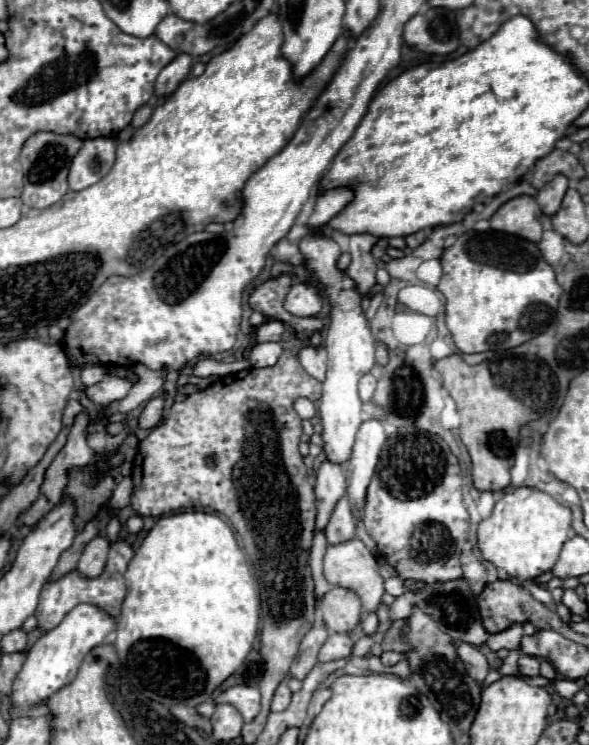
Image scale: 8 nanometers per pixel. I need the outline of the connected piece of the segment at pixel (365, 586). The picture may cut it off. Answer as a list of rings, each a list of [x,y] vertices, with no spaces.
[[[359,539],[345,541],[343,545],[329,545],[327,553],[325,553],[325,561],[323,561],[323,575],[331,585],[339,585],[339,587],[355,591],[367,613],[379,609],[381,597],[385,593],[383,577],[379,575],[379,567],[377,567],[375,557]]]

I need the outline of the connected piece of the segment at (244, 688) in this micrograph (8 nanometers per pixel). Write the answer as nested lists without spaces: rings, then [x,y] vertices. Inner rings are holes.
[[[235,685],[235,687],[227,689],[227,691],[223,691],[217,697],[217,703],[233,705],[243,715],[245,723],[249,723],[261,711],[261,693],[253,685]]]

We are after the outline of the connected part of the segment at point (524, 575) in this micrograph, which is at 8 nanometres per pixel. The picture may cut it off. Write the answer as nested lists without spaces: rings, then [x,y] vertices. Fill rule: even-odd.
[[[519,487],[507,491],[497,503],[493,513],[479,523],[477,547],[483,559],[491,561],[497,569],[513,579],[533,579],[551,571],[559,559],[559,551],[567,541],[571,529],[571,509],[557,503],[551,495]]]

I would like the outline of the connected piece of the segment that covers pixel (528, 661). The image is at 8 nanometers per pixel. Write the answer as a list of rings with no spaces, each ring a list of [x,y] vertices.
[[[523,655],[519,659],[519,669],[521,669],[523,675],[537,677],[539,675],[539,659],[537,657],[529,657],[529,655]]]

